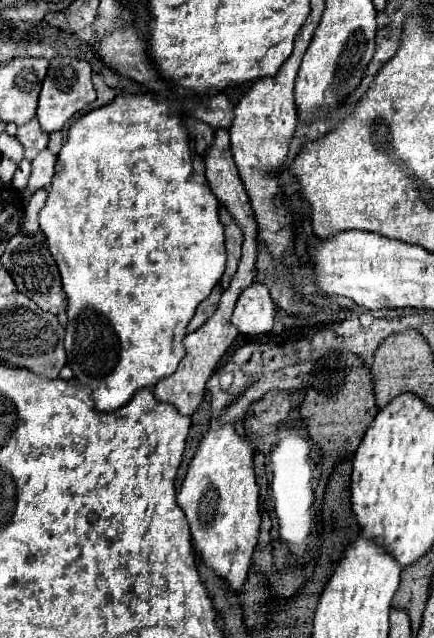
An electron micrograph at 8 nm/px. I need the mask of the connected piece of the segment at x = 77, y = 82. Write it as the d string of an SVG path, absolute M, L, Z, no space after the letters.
M73 57L51 59L51 65L39 95L39 107L37 107L37 119L45 133L63 131L75 113L79 113L81 109L87 109L95 101L97 95L91 83L91 75L93 75L93 69L83 59L73 59Z

